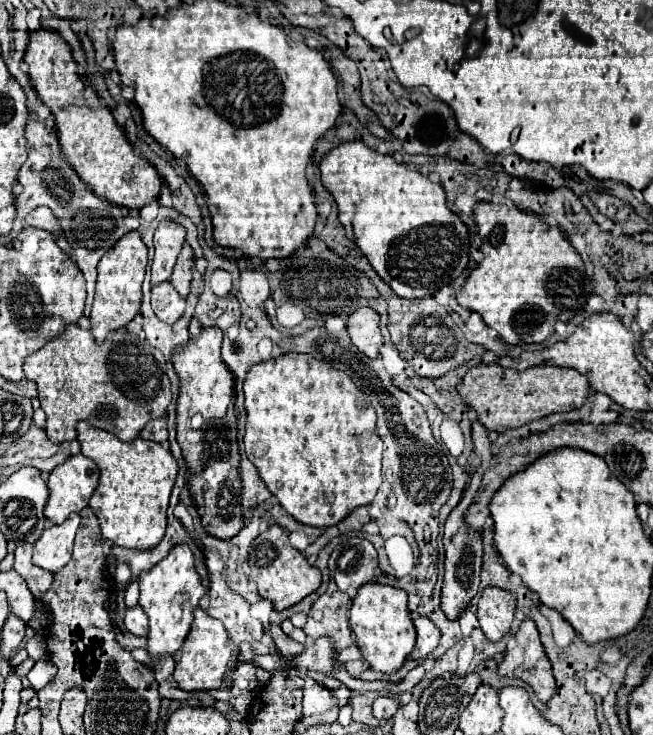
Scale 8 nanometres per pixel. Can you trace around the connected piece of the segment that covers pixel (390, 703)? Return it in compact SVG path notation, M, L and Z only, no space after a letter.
M378 697L372 705L376 719L392 719L398 707L400 707L400 701L396 697Z

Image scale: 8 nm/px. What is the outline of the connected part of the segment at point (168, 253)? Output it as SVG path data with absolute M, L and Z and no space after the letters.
M162 219L156 233L154 233L154 261L152 261L152 283L162 283L170 279L172 267L176 263L176 257L182 249L186 237L186 229L172 221Z

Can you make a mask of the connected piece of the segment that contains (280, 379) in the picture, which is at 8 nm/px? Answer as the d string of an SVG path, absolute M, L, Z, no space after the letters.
M286 353L252 365L244 381L244 395L248 411L246 455L256 465L268 491L276 495L296 521L312 527L330 527L356 507L372 503L382 483L382 439L376 433L376 413L370 399L346 373L312 355Z

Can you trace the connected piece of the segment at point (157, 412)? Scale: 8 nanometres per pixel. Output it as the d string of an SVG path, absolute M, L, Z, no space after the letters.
M68 325L62 337L50 339L42 349L26 357L24 373L38 385L38 399L46 413L44 429L52 443L76 439L76 423L82 419L98 429L114 433L122 441L132 441L146 425L146 421L164 415L172 399L164 355L146 341L140 341L136 335L128 333L124 327L110 331L104 343L98 345L90 331L80 329L78 325Z

